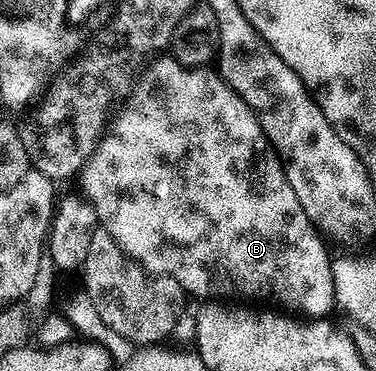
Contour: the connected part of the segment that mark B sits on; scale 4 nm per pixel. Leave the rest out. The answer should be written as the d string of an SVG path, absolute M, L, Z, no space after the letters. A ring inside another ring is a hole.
M157 55L140 70L121 106L122 109L117 109L115 116L108 122L107 132L100 138L91 156L85 160L79 180L81 189L85 192L84 200L91 207L95 207L98 226L109 232L111 239L115 239L118 247L132 261L137 262L150 275L175 279L175 283L179 283L179 287L183 287L190 298L205 297L201 299L256 303L258 306L272 307L301 319L325 319L330 316L329 312L334 312L333 262L331 253L325 250L325 245L321 242L322 234L307 215L307 211L303 211L299 199L295 199L295 191L291 191L284 164L273 150L265 132L261 130L257 114L251 107L247 107L247 103L243 103L241 96L222 79L220 73L209 67L180 65L172 55Z

